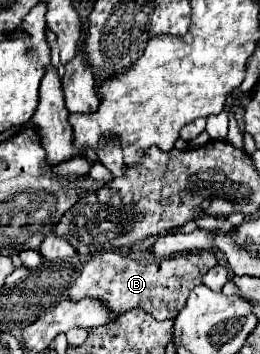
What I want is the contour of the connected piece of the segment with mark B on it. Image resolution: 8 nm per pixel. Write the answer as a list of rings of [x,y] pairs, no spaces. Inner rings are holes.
[[[105,252],[105,254],[91,256],[81,276],[69,288],[69,298],[75,302],[81,298],[99,300],[111,310],[113,316],[119,316],[133,308],[141,308],[147,314],[151,314],[155,320],[175,318],[181,306],[185,306],[189,292],[201,284],[201,278],[215,264],[217,264],[217,258],[213,252],[177,254],[173,258],[151,262],[151,264],[131,260],[119,252]]]

